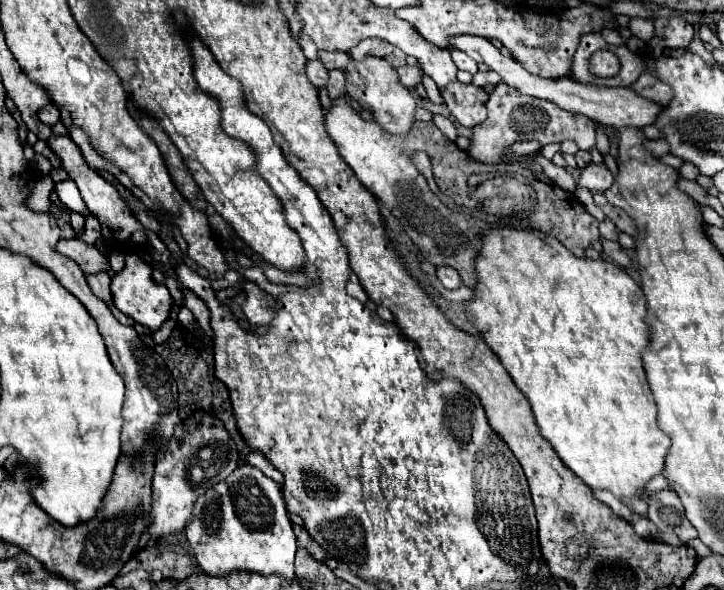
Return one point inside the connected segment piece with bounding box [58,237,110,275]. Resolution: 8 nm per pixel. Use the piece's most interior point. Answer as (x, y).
(90, 260)

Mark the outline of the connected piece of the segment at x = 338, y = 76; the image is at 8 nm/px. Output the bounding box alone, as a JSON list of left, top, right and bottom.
[326,69,346,97]

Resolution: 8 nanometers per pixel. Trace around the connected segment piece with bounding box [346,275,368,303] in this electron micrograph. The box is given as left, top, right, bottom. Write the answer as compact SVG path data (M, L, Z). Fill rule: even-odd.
M354 275L350 277L350 281L348 281L348 285L346 285L346 291L348 291L348 295L352 295L354 299L358 299L360 303L366 303L366 301L368 301L366 291L362 289L362 285L358 283L358 279L356 279Z

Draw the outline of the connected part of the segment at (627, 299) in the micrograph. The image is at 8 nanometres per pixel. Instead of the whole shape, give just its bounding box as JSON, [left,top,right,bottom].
[464,229,670,499]

